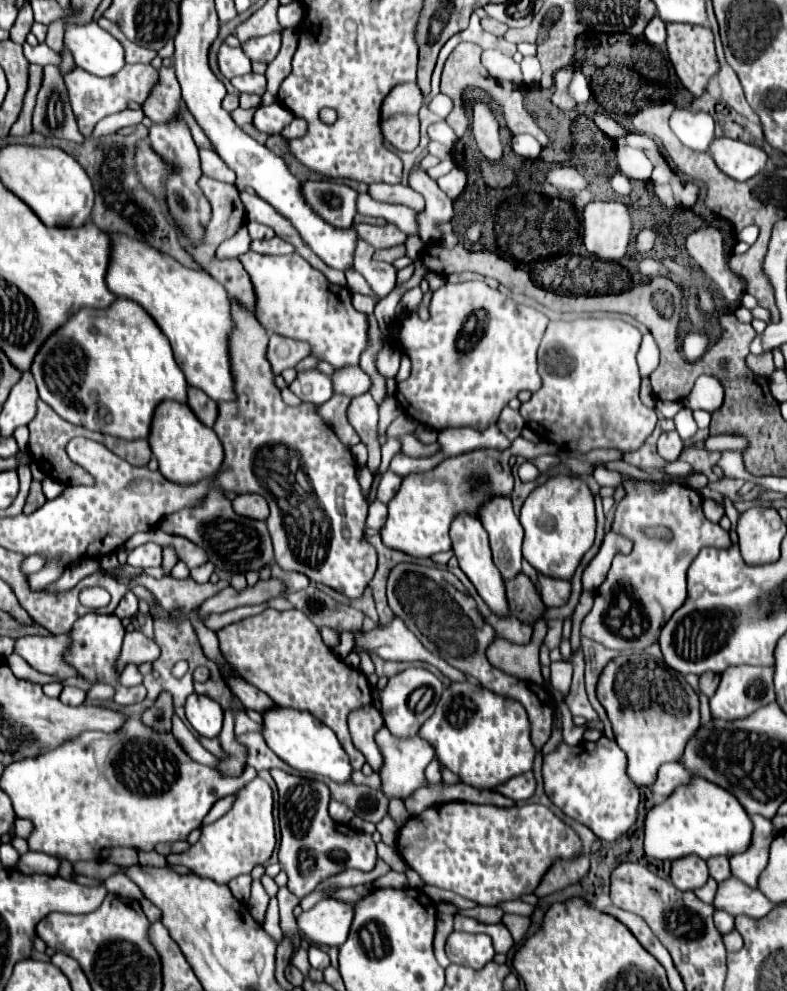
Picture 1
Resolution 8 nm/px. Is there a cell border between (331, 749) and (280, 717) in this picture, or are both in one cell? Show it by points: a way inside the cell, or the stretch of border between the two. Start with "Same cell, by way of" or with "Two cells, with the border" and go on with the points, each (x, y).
Same cell, by way of (310, 743)

